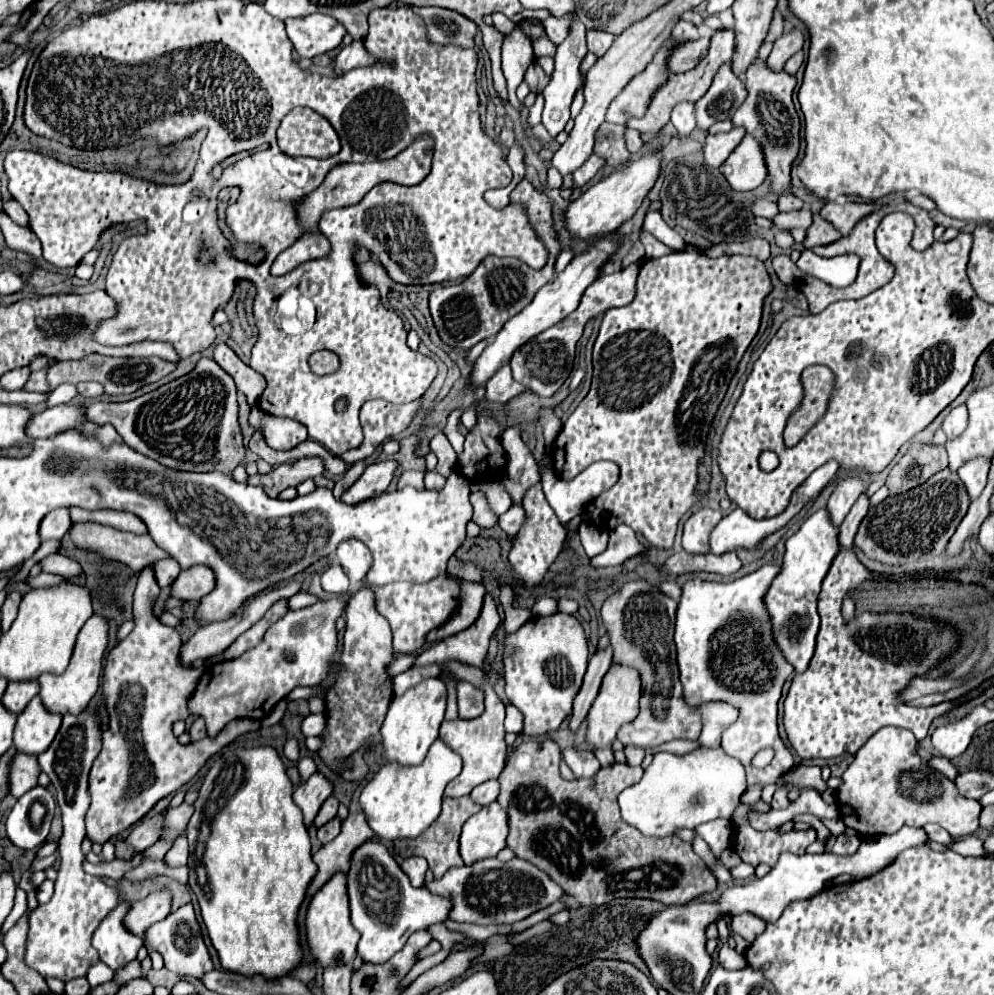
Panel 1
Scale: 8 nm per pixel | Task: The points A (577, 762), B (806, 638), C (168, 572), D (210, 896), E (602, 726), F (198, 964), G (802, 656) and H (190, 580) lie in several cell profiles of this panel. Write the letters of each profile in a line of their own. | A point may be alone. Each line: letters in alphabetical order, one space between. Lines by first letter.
A
B G
C
D
E
F
H

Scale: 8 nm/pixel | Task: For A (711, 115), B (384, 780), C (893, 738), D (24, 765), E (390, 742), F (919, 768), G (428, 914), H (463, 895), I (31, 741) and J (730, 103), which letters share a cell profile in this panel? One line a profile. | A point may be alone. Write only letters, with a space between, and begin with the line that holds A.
A J
B
C F
D
E
G
H
I

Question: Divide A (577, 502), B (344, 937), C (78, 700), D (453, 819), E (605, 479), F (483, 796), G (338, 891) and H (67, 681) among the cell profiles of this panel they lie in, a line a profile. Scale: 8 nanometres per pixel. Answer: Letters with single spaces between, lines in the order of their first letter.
A E
B G
C H
D
F

